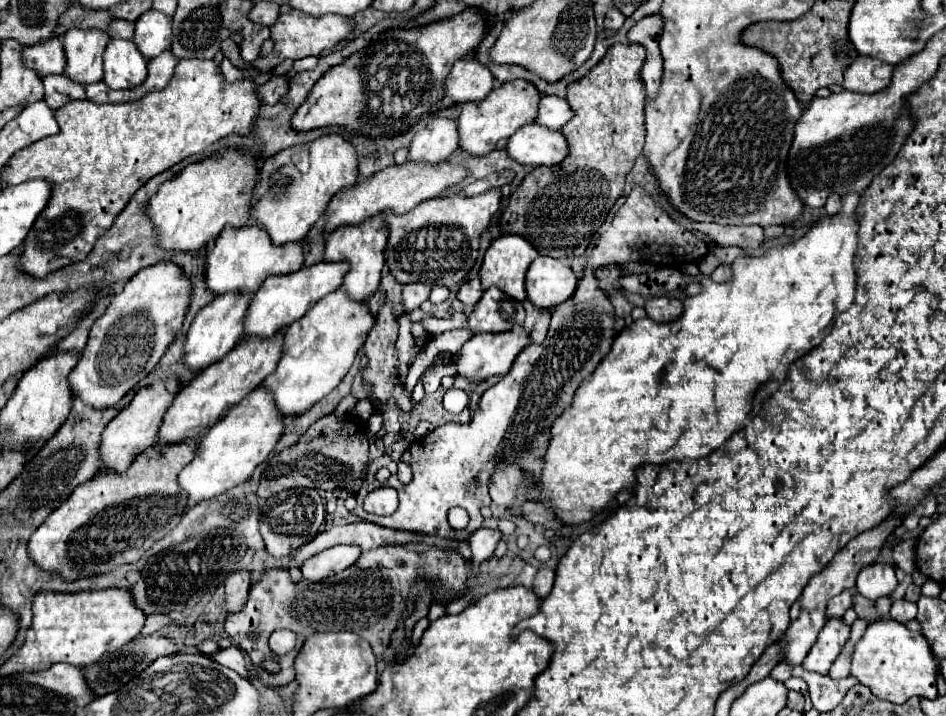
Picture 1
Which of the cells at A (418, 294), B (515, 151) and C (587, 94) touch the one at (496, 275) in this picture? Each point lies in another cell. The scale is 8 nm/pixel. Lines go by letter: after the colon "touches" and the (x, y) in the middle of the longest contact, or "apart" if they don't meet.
A: apart
B: apart
C: touches (525, 238)

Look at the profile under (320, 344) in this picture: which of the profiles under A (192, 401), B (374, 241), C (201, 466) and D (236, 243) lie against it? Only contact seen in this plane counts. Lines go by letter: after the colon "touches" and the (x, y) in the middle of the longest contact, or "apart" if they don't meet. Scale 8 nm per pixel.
A: touches (278, 358)
B: touches (351, 296)
C: touches (274, 402)
D: apart

